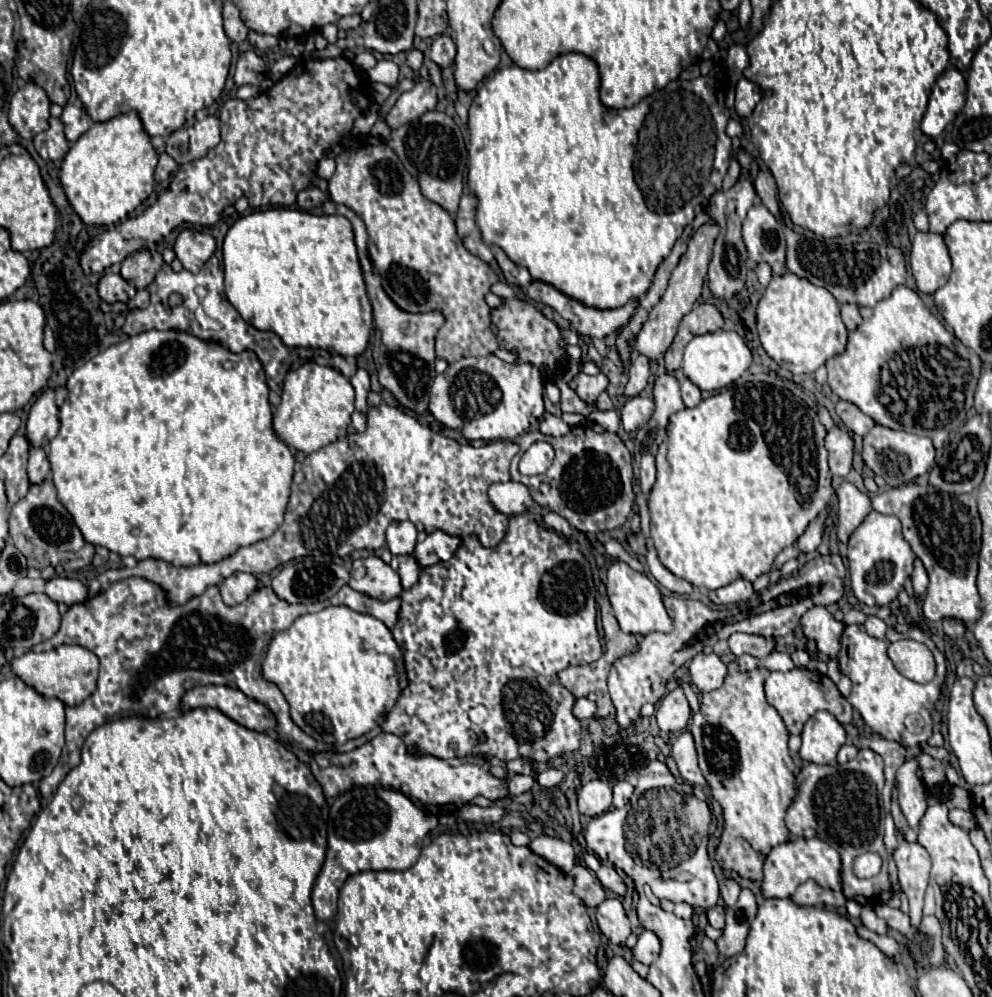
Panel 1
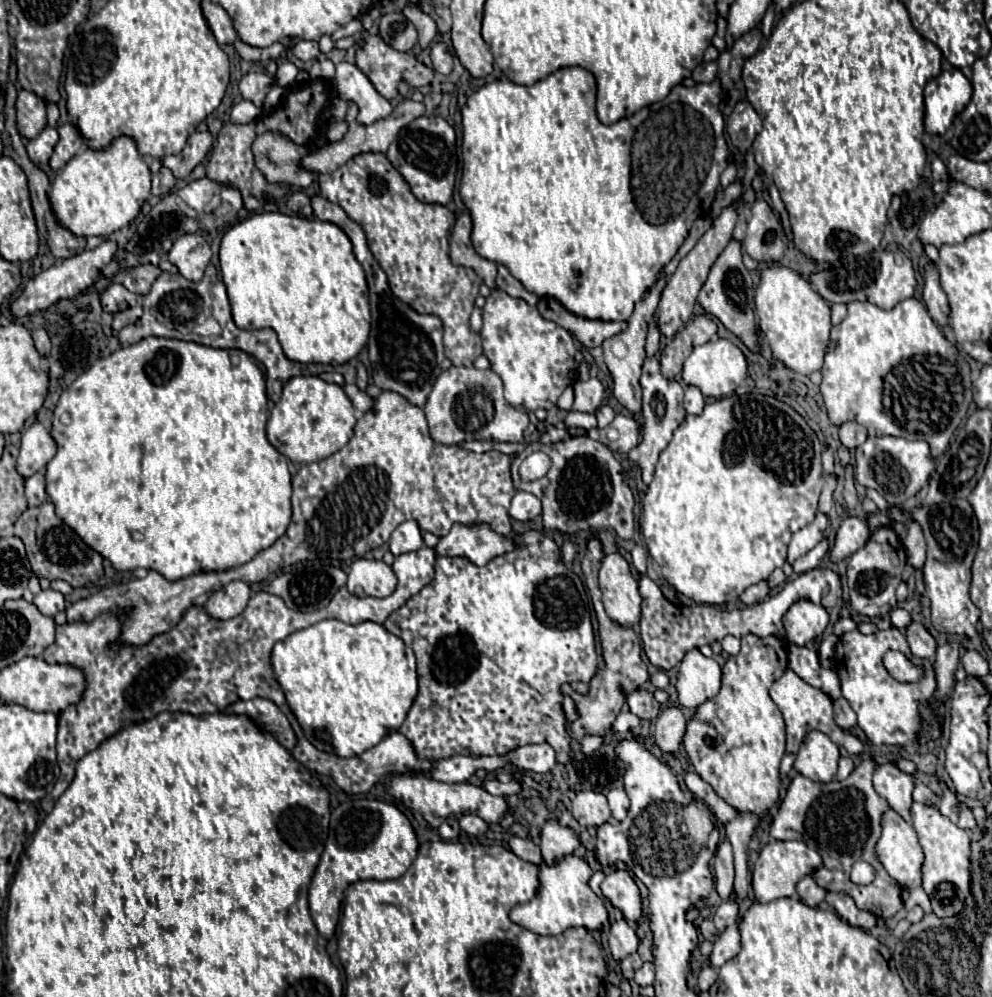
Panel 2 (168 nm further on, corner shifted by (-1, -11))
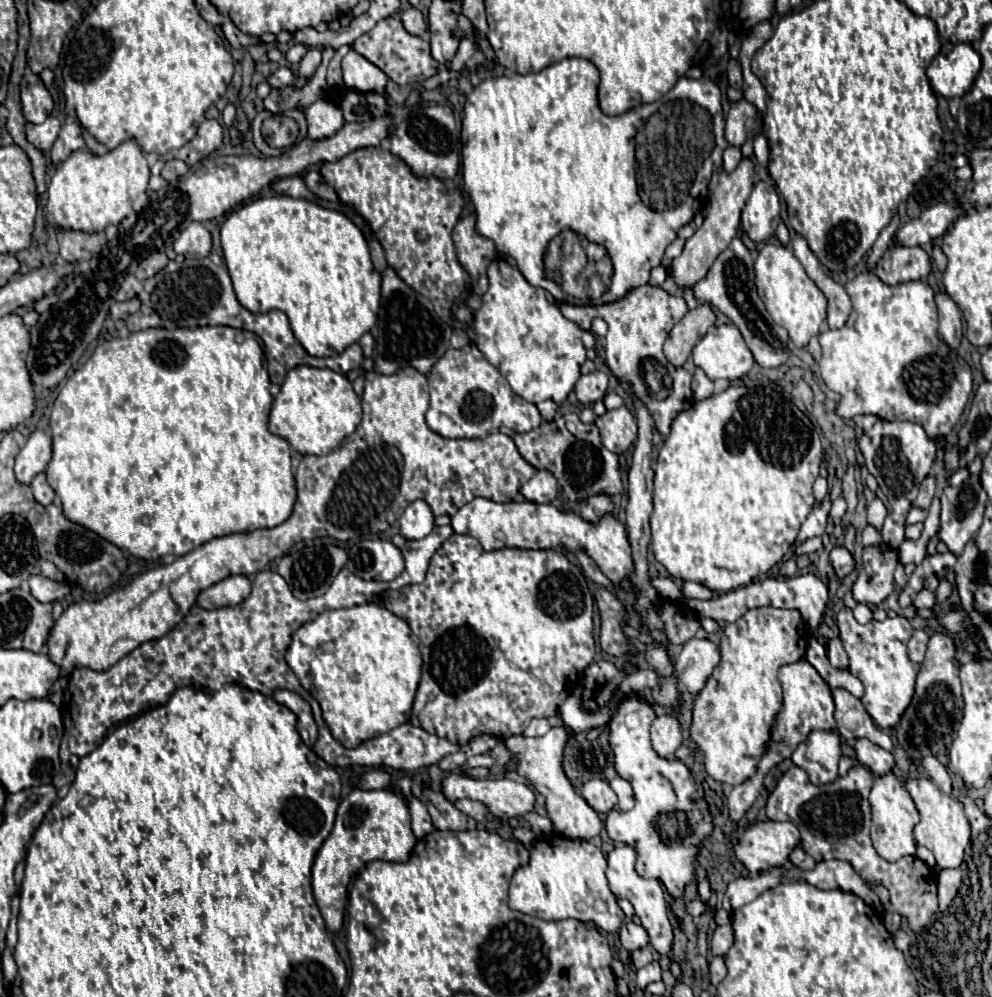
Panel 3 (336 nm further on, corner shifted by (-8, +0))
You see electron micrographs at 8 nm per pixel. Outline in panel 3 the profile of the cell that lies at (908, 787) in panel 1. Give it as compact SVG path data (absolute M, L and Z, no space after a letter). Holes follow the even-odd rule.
M861 738L855 744L855 752L857 752L857 760L865 766L869 766L875 774L885 776L885 772L893 772L895 768L895 758L891 752L879 748L877 744Z

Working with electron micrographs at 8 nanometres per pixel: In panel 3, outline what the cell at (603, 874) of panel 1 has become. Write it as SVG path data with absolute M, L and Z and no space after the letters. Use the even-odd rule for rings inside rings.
M621 844L621 846L615 846L613 852L609 852L607 856L607 880L609 880L609 888L615 896L621 896L621 898L627 898L633 908L635 908L635 914L639 916L643 928L649 932L649 938L651 938L651 944L655 946L655 950L661 954L661 956L667 956L671 952L671 944L673 944L673 928L669 924L669 918L667 918L667 904L665 904L665 896L663 896L663 888L661 888L661 882L659 880L647 880L647 878L641 878L637 872L635 872L635 860L637 860L637 848L633 848L631 844Z

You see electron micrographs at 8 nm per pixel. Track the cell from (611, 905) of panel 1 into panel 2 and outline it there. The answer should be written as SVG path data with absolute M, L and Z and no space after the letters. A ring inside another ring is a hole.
M614 921L612 927L610 927L610 935L608 935L608 943L610 943L610 951L612 951L612 957L616 961L636 953L638 949L638 935L634 933L634 929L624 921Z

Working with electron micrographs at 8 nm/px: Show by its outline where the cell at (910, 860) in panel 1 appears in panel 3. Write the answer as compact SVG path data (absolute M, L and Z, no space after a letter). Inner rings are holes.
M887 774L879 776L871 788L871 810L873 810L873 826L871 826L871 840L877 854L889 862L897 862L903 856L915 856L917 842L913 840L913 828L919 820L919 812L909 796L909 792L901 786L897 776Z

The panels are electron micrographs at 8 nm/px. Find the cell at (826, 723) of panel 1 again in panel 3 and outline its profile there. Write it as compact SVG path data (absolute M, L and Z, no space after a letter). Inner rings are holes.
M811 732L805 742L797 746L791 760L801 766L813 784L829 784L837 778L837 764L841 758L841 740L835 732Z

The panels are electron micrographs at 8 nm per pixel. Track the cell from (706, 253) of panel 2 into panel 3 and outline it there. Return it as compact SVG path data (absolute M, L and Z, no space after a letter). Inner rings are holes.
M743 158L743 162L731 172L719 172L713 176L709 184L709 208L707 216L701 228L685 242L683 254L671 262L669 276L675 280L679 288L693 288L699 280L705 278L715 258L729 246L733 236L737 234L737 228L741 224L741 210L745 208L745 202L753 190L753 162Z

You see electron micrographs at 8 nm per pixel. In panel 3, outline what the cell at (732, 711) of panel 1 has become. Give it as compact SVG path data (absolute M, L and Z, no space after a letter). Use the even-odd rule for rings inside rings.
M773 606L755 608L743 614L739 620L727 624L721 636L721 662L713 676L707 680L705 688L697 694L693 704L691 738L705 756L705 770L717 782L727 786L737 786L749 780L757 772L757 764L765 754L765 744L769 744L769 728L773 728L773 716L781 712L781 684L777 680L777 670L785 664L793 664L803 658L807 650L805 622L797 610L779 610Z

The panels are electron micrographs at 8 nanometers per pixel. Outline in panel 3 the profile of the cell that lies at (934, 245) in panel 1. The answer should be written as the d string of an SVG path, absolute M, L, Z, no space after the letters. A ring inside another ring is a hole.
M937 292L935 302L937 302L937 308L939 308L939 336L953 350L957 350L959 340L961 340L961 330L963 330L961 310L947 292Z

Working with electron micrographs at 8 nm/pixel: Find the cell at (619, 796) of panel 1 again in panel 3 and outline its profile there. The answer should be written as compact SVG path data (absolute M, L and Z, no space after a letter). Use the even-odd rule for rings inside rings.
M615 776L609 784L619 798L619 808L621 810L631 810L633 808L633 788L631 788L631 784L627 780L623 780L621 776Z

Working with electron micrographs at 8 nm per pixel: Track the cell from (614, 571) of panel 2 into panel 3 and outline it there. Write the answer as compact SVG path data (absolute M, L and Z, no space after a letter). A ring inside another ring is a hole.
M475 498L465 504L453 518L451 528L455 534L469 534L477 538L483 550L499 550L503 546L509 548L559 548L565 546L569 550L583 548L601 568L601 572L611 580L611 584L623 584L625 576L633 572L633 554L629 546L627 532L619 520L613 516L603 516L599 524L589 524L581 516L573 512L561 512L551 504L533 504L533 502L493 502L487 498Z

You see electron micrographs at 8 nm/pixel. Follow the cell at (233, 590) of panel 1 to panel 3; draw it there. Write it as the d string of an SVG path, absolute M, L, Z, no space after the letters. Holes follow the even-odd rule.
M229 576L207 590L203 590L197 598L197 604L206 610L237 606L251 592L251 582L247 576Z

